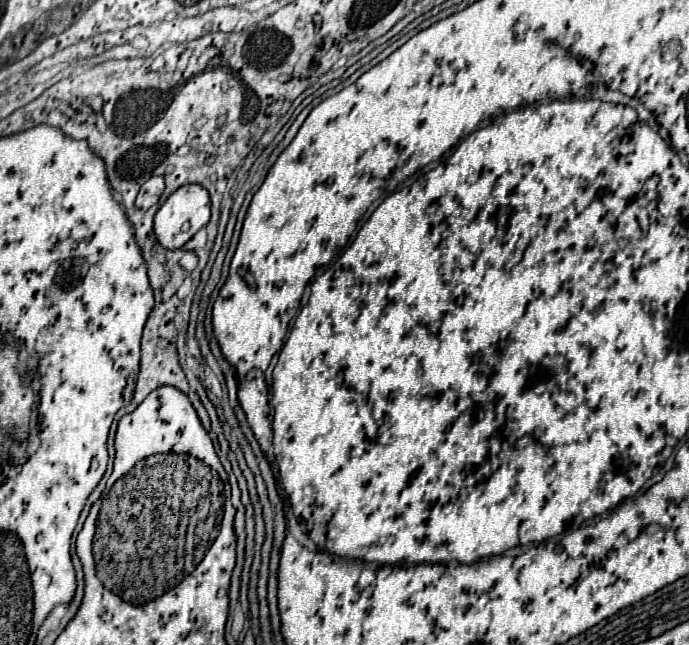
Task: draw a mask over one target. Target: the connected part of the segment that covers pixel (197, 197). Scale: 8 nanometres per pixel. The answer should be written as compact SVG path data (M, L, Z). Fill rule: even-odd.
M186 184L186 186L180 186L176 192L172 192L166 198L166 202L160 206L160 210L156 212L156 216L154 216L154 234L166 250L176 250L176 248L182 248L202 226L206 226L208 220L210 220L208 190L202 188L200 184ZM184 222L190 222L190 232L180 230Z

